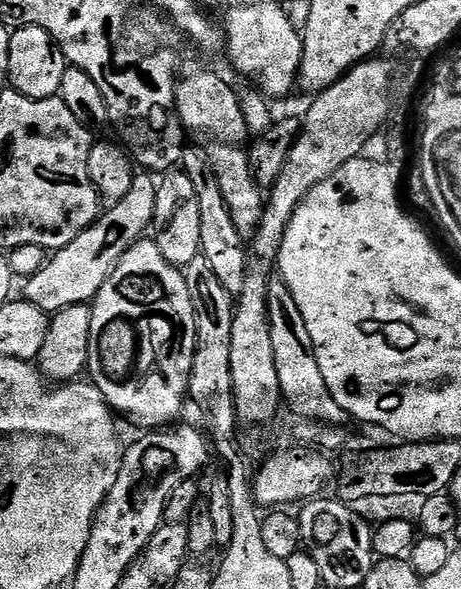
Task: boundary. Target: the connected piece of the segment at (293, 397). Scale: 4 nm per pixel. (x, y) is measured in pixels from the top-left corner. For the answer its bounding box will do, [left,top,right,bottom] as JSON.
[267,276,346,427]

